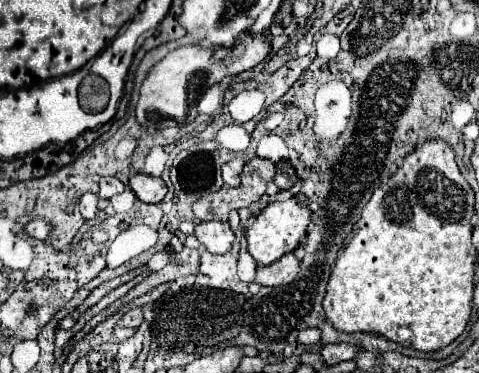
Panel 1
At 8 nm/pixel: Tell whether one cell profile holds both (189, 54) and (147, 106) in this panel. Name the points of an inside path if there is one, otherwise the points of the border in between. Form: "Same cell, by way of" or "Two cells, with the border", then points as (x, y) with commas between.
Same cell, by way of (167, 80)

